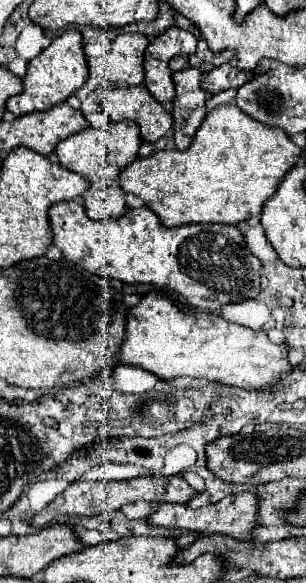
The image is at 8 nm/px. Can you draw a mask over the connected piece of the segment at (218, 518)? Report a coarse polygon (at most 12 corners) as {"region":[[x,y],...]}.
{"region":[[238,493],[200,509],[162,503],[152,527],[252,539],[256,495]]}

